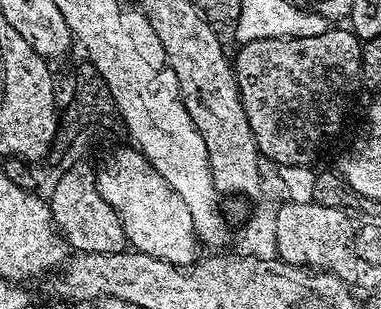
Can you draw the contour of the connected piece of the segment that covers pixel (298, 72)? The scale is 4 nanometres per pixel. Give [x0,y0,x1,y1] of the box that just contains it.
[232,27,363,167]

